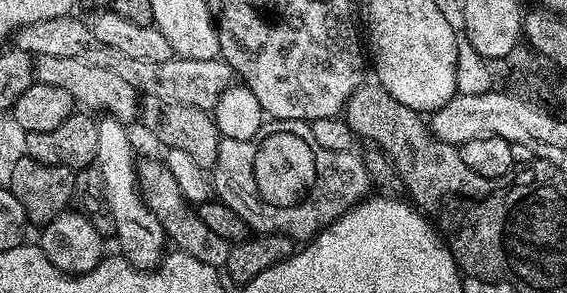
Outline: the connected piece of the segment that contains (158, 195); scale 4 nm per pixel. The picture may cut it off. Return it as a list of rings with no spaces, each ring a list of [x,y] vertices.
[[[141,160],[138,163],[138,187],[142,191],[142,200],[148,205],[148,209],[152,209],[152,213],[156,213],[156,221],[160,221],[167,240],[177,250],[183,251],[188,257],[196,257],[196,261],[204,261],[204,265],[225,268],[231,244],[224,237],[212,233],[212,229],[208,229],[208,225],[200,221],[197,210],[186,200],[184,193],[180,193],[180,185],[176,185],[176,177],[172,177],[165,162]]]

